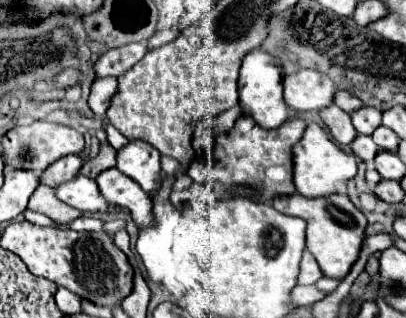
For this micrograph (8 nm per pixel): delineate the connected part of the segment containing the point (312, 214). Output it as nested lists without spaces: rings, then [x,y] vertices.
[[[300,194],[292,196],[276,196],[274,198],[274,208],[298,218],[304,218],[308,222],[306,228],[306,248],[312,252],[316,258],[320,270],[328,278],[338,278],[342,280],[354,262],[360,256],[360,246],[364,238],[364,228],[366,228],[366,218],[364,214],[350,202],[348,196],[336,194],[336,196],[326,196],[326,198],[304,198]]]

